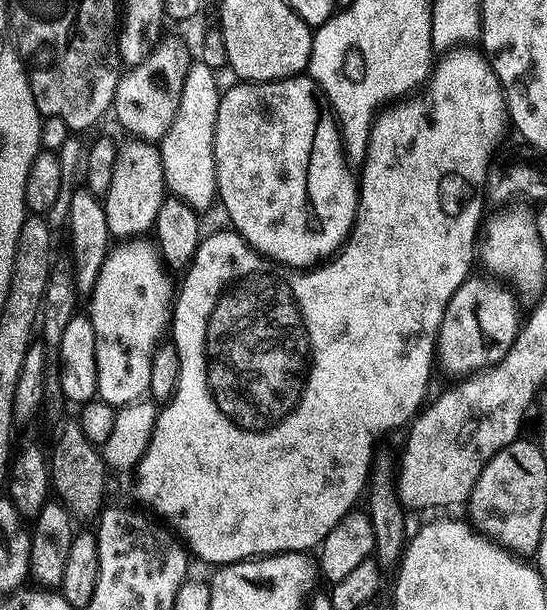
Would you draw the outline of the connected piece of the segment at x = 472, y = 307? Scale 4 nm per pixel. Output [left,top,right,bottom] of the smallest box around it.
[434,277,518,377]

